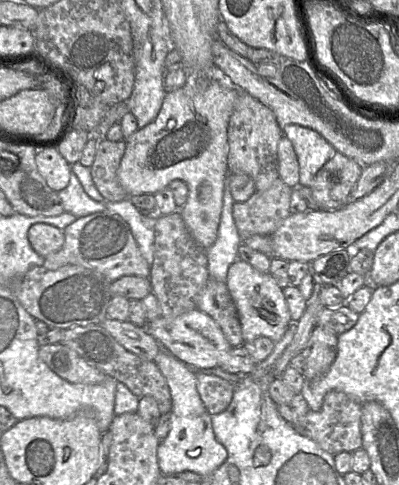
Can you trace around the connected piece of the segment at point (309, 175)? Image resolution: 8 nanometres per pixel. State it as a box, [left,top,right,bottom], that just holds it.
[283,124,337,187]

